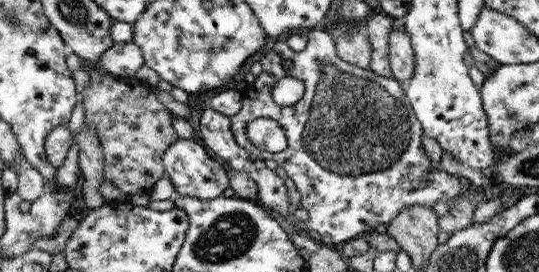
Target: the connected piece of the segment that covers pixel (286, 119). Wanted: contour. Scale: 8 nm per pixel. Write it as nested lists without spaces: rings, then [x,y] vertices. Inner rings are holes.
[[[325,24],[306,30],[304,35],[308,37],[304,50],[292,50],[286,43],[288,38],[282,37],[262,57],[262,73],[242,93],[243,104],[240,111],[231,117],[231,128],[240,148],[260,158],[260,162],[276,160],[294,180],[300,192],[301,204],[308,212],[308,221],[303,225],[306,230],[316,230],[320,234],[320,243],[332,248],[339,242],[348,242],[374,231],[377,224],[390,223],[408,205],[434,208],[436,201],[452,203],[458,195],[465,192],[460,177],[430,166],[430,158],[422,148],[424,132],[405,96],[403,83],[396,78],[382,77],[369,68],[360,68],[338,57],[335,36]],[[284,60],[290,60],[292,68],[282,67]],[[286,76],[302,80],[305,94],[294,106],[277,106],[271,100],[272,85]],[[260,117],[280,123],[287,140],[284,150],[268,152],[250,142],[246,127],[248,122]]]

